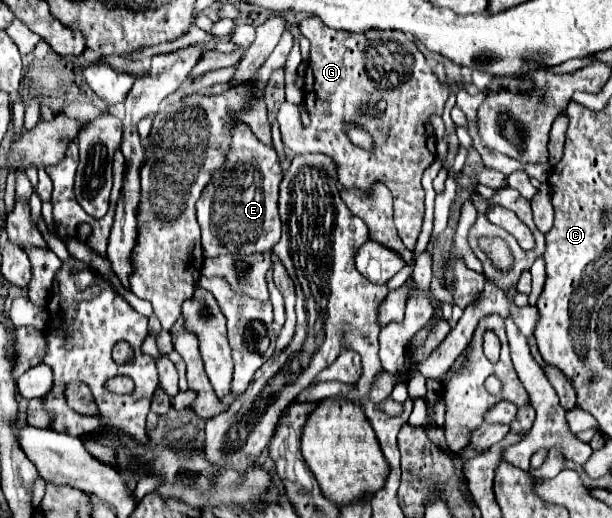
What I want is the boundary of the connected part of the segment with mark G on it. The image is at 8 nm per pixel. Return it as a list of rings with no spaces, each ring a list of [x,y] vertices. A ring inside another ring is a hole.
[[[319,16],[301,18],[299,28],[301,28],[303,36],[311,42],[311,58],[309,58],[307,76],[305,76],[305,96],[307,96],[307,104],[311,106],[311,110],[309,110],[311,124],[309,124],[309,128],[305,127],[301,120],[299,107],[285,101],[277,113],[283,144],[295,154],[325,154],[325,156],[329,156],[337,166],[339,182],[345,188],[369,188],[373,182],[383,182],[393,194],[395,228],[399,232],[399,238],[403,240],[403,244],[409,250],[413,250],[417,236],[421,232],[421,222],[423,222],[425,211],[425,192],[421,188],[421,176],[423,176],[423,170],[435,160],[435,134],[433,134],[433,126],[429,124],[429,116],[441,114],[449,94],[455,94],[461,88],[467,88],[467,84],[441,84],[437,74],[431,70],[425,56],[417,48],[417,44],[409,36],[405,36],[403,32],[395,32],[395,30],[389,30],[385,34],[383,32],[367,32],[367,36],[363,36],[363,44],[367,44],[367,48],[371,48],[371,44],[375,44],[377,40],[379,42],[383,40],[385,52],[381,52],[383,54],[383,74],[379,74],[379,70],[377,70],[377,76],[373,74],[373,78],[369,78],[369,82],[359,82],[359,34],[333,30],[333,28],[325,26],[323,20],[319,20]],[[382,99],[386,101],[387,106],[381,116],[371,117],[359,113],[365,104],[376,103]],[[345,122],[365,124],[367,130],[373,134],[375,150],[367,152],[367,150],[361,150],[359,146],[355,146],[345,134]]]

